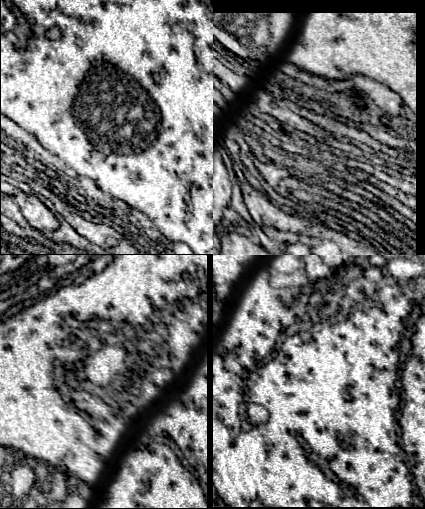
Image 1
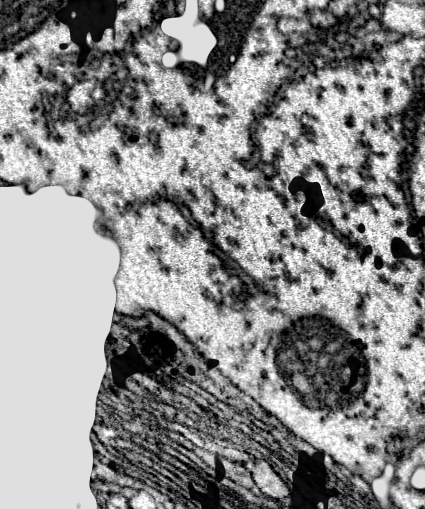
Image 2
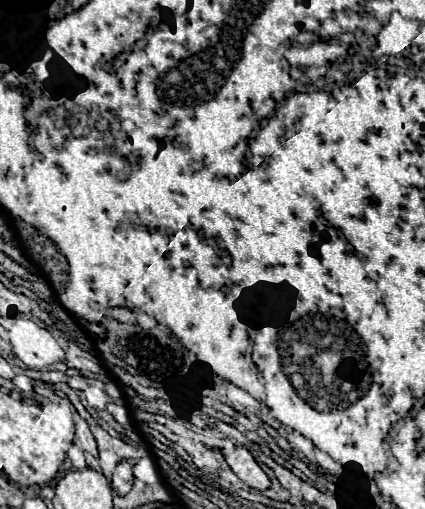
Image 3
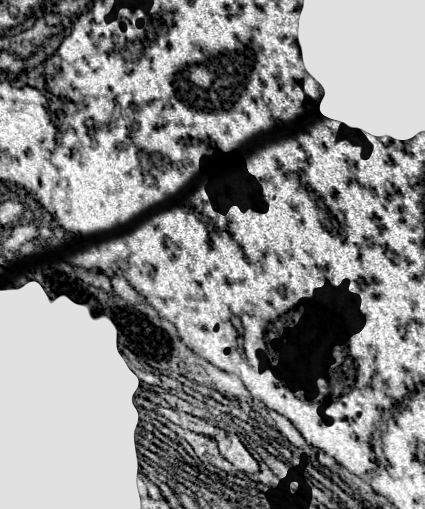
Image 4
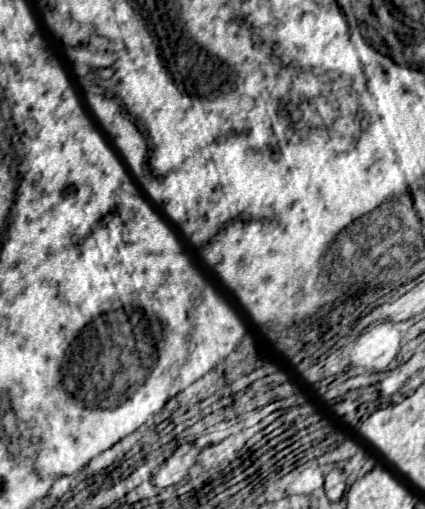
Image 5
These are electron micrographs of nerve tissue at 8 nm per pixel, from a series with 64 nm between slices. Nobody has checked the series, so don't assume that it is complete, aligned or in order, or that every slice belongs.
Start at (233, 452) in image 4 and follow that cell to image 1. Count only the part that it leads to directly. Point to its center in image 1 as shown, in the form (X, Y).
(39, 217)

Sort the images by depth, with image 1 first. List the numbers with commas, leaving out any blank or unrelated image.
1, 2, 5, 3, 4

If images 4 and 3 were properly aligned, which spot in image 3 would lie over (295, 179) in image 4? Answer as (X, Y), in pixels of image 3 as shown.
(309, 207)

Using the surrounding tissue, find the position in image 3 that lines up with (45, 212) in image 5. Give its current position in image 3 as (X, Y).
(395, 225)

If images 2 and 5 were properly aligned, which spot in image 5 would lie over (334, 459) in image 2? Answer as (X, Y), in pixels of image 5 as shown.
(87, 460)

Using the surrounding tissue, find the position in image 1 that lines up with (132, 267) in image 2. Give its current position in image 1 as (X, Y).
(325, 22)

